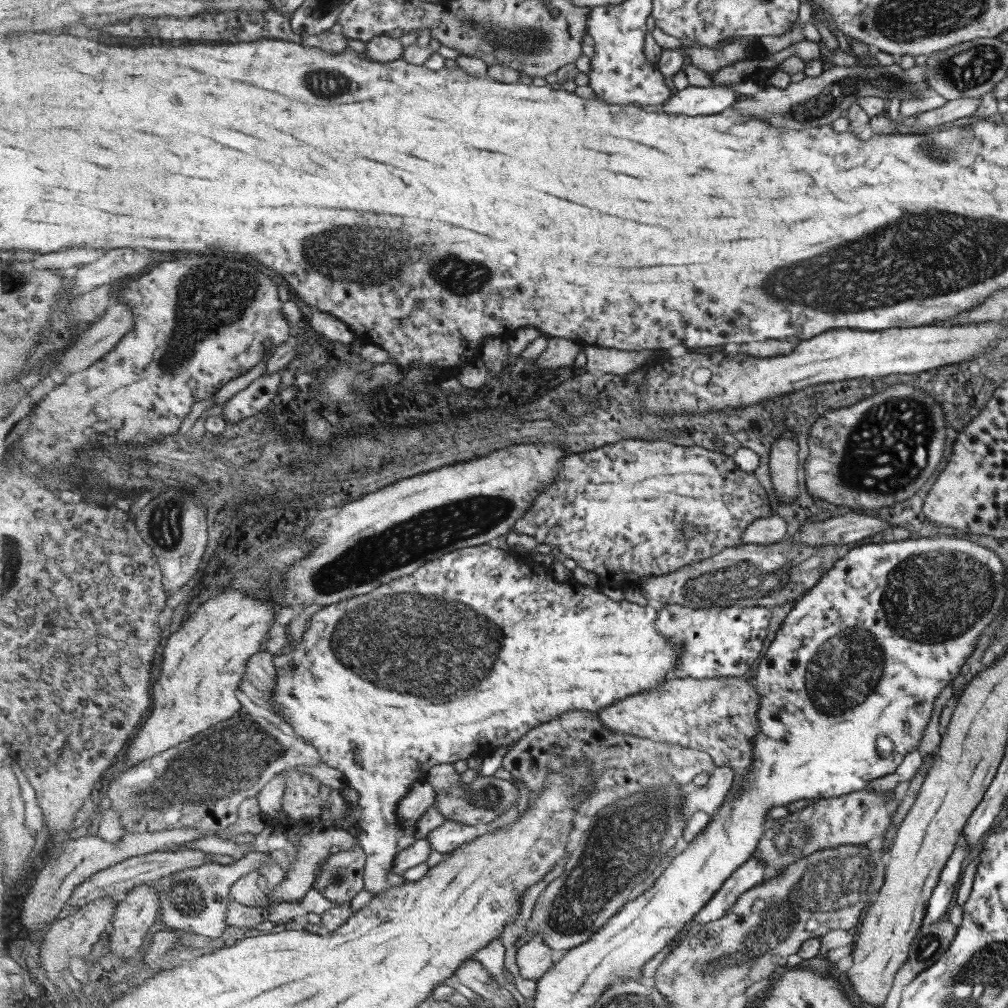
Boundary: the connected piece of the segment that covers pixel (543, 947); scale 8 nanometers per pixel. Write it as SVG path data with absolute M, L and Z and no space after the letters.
M536 934L517 950L516 964L522 978L537 982L552 969L558 957L559 953L547 946L540 934Z

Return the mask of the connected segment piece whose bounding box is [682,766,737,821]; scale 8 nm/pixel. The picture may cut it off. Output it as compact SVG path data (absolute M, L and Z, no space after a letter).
M729 766L717 767L712 773L706 785L695 790L686 792L684 796L684 815L686 821L697 812L702 810L707 815L713 815L716 810L723 804L727 792L731 790L733 782L735 782L735 774L733 768Z

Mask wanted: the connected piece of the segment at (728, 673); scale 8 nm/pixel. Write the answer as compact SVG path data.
M680 604L659 605L657 627L669 641L681 645L683 656L671 678L691 677L701 680L717 677L746 676L761 652L761 642L767 634L769 608L761 606L695 607Z

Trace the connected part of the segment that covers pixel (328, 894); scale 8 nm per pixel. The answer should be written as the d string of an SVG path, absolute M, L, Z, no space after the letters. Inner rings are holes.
M343 814L345 818L337 823L351 836L355 837L355 846L351 850L340 850L330 855L323 862L322 869L316 875L315 888L329 901L343 905L349 903L366 886L364 872L368 856L361 846L358 837L361 829L351 814Z

